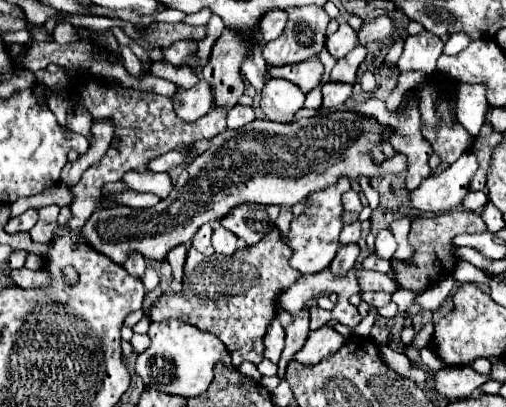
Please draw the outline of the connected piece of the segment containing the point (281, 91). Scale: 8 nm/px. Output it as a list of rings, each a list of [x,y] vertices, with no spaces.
[[[269,79],[265,83],[265,89],[261,91],[263,113],[267,115],[267,119],[279,121],[279,123],[289,123],[295,111],[303,107],[303,101],[305,101],[305,95],[291,81]]]

